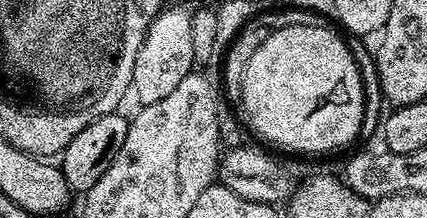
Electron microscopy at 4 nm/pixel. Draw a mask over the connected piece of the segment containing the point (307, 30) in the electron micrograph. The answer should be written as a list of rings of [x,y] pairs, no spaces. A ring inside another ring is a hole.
[[[299,23],[290,25],[290,29],[278,29],[278,33],[271,35],[263,45],[258,45],[254,57],[250,57],[250,65],[246,65],[246,73],[242,77],[239,102],[244,103],[244,111],[248,114],[249,125],[265,139],[265,141],[263,140],[265,144],[273,143],[274,146],[281,147],[284,151],[293,151],[296,155],[320,155],[323,151],[336,151],[339,147],[344,147],[347,143],[355,141],[356,134],[360,131],[360,122],[364,119],[364,83],[360,80],[360,67],[356,64],[351,49],[344,44],[345,36],[343,34],[335,35],[330,27],[328,25],[315,27]]]

